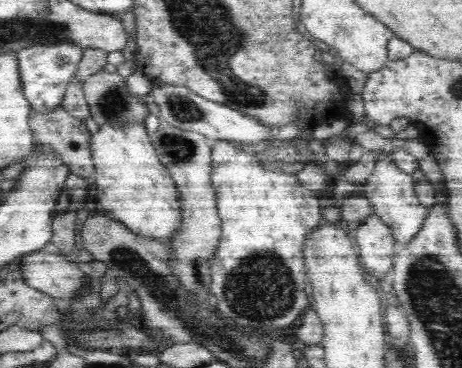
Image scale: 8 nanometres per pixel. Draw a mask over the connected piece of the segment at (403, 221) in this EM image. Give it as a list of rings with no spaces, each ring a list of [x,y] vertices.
[[[384,156],[378,159],[370,178],[363,187],[358,184],[346,184],[339,176],[335,176],[326,186],[325,192],[330,195],[332,200],[336,200],[336,198],[341,200],[350,193],[364,194],[374,206],[374,213],[390,227],[395,242],[398,242],[398,246],[402,246],[402,244],[410,244],[420,234],[420,229],[429,212],[429,207],[416,198],[413,186],[412,177],[400,171],[387,156]]]

